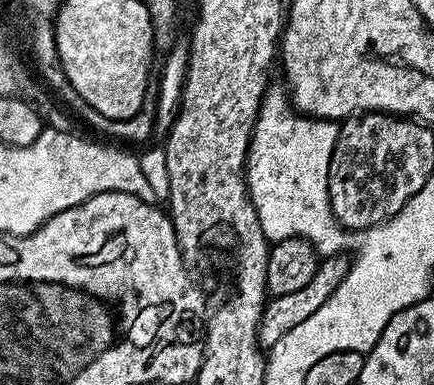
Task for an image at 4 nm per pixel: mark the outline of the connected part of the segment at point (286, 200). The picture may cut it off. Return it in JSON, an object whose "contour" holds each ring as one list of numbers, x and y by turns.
{"contour":[[268,87,263,94,245,165,247,192,257,210,261,230,269,242,294,236,308,240,320,257,342,253,348,233,331,213,327,165,340,125,333,120,297,114,288,93,279,88]]}

